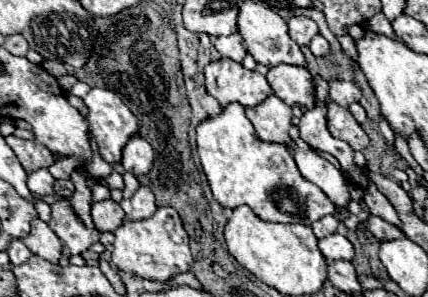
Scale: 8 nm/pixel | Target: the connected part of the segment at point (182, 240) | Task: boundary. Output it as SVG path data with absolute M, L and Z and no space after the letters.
M165 205L165 207L157 207L157 211L147 219L125 221L115 231L111 261L119 269L129 271L137 277L149 277L161 281L167 281L169 277L187 271L193 263L193 257L189 251L189 235L181 223L179 213L173 207Z

